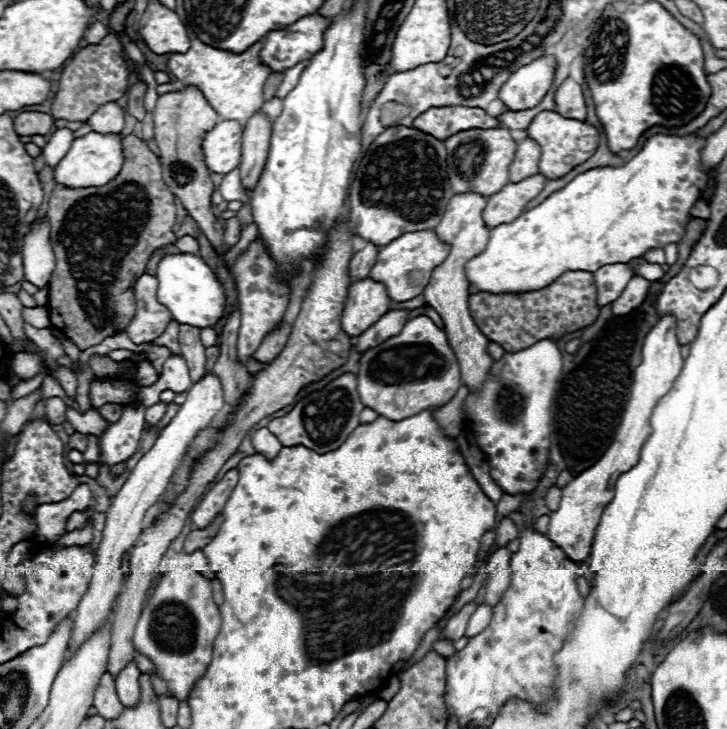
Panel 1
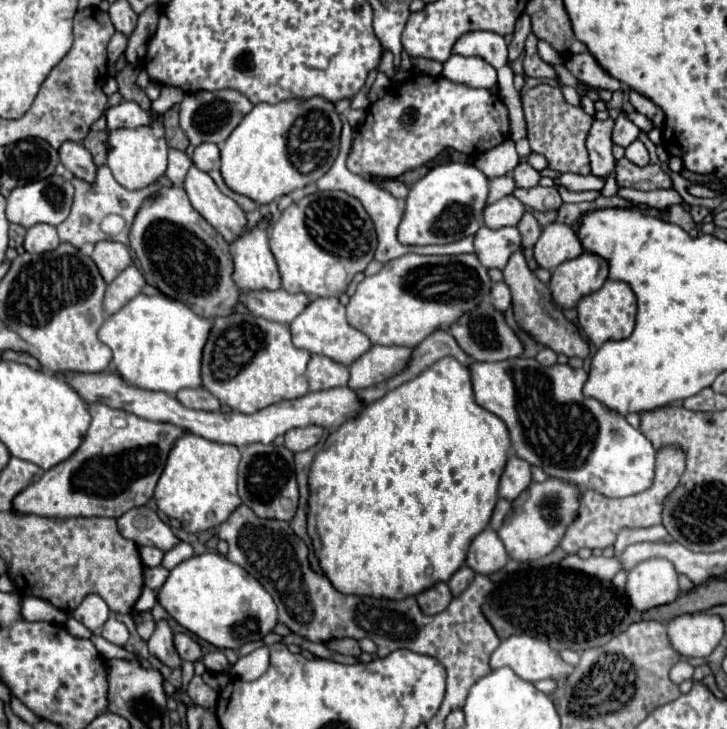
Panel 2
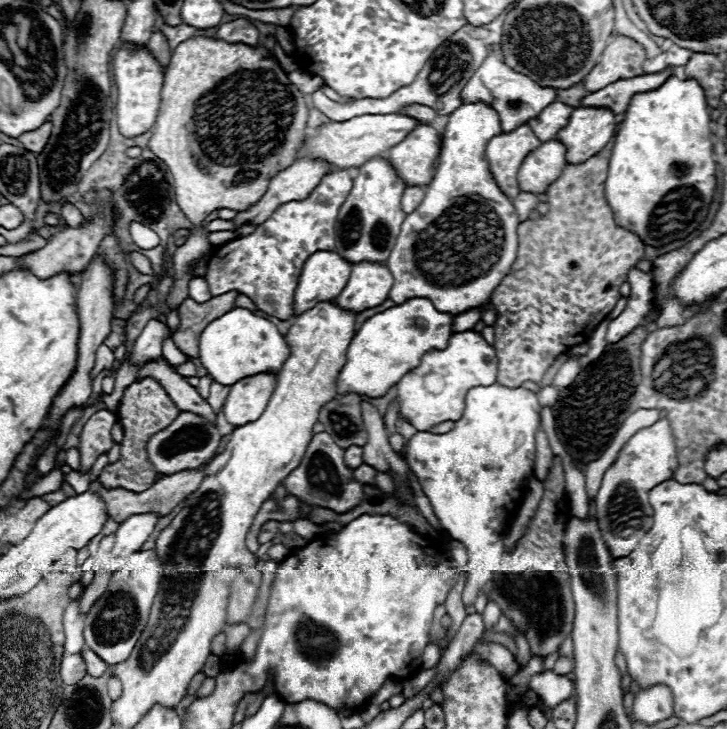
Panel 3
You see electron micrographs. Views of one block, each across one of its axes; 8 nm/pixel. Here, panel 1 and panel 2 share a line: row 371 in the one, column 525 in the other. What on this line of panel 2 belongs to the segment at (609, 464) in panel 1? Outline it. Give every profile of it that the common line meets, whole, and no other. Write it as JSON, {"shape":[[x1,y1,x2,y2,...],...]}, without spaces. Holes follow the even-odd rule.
{"shape":[[526,634,522,636,510,636,506,638,490,656,490,668,502,668,510,666,516,676,536,682,542,678,554,678,564,680,572,668,564,664,546,642,530,638]]}

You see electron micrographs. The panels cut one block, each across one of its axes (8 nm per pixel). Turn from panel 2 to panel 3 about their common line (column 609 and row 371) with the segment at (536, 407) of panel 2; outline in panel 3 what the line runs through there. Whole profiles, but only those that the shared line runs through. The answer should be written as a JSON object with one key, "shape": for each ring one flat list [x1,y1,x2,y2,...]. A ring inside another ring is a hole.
{"shape":[[456,332,450,338,448,348,428,352,414,370,406,372,400,378,396,384,396,402,400,406,400,416,406,418,416,430,430,430,440,422,462,418,466,392,474,386,494,384,498,372,496,366,498,358,494,348,488,346,478,332]]}

